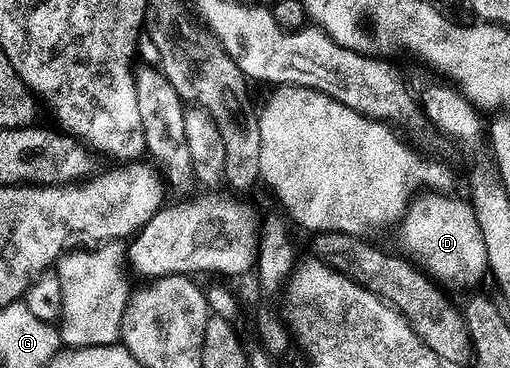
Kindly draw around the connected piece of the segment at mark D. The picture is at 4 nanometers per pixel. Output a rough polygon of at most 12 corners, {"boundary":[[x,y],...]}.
{"boundary":[[423,195],[400,222],[435,281],[487,271],[473,206]]}

